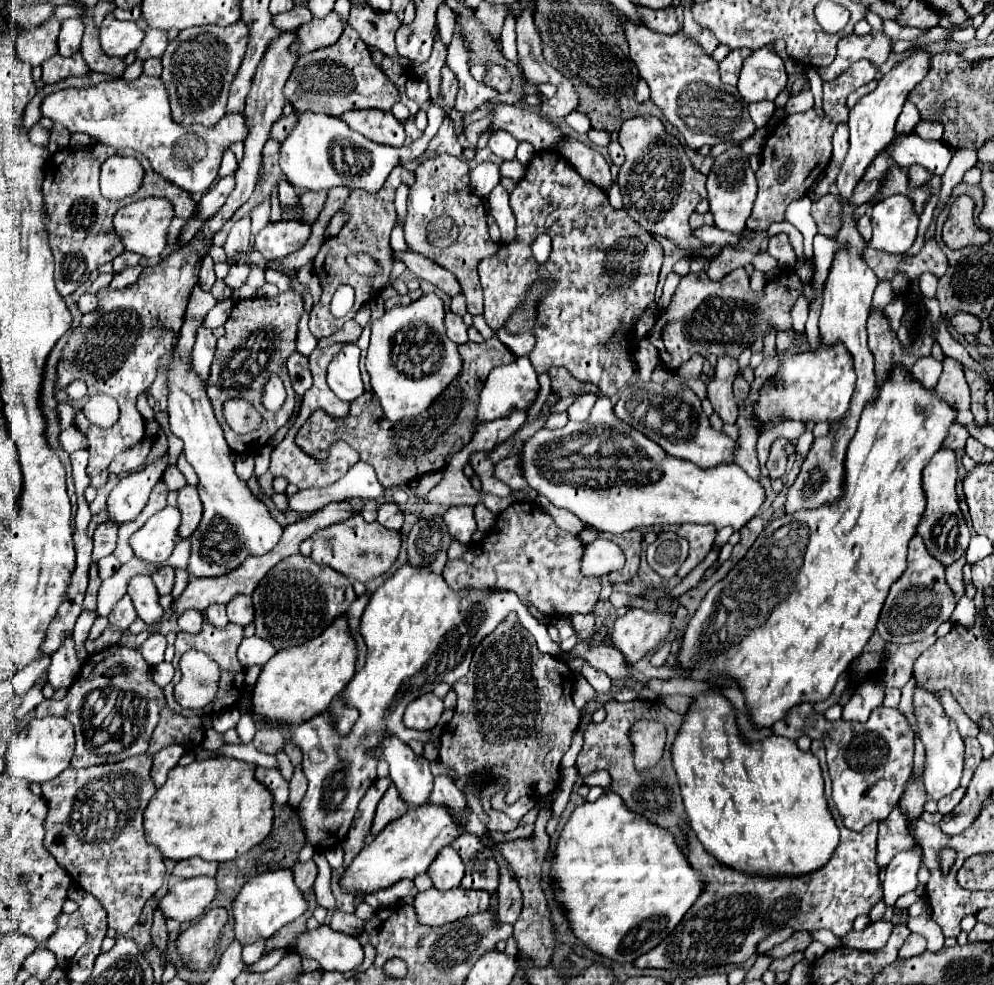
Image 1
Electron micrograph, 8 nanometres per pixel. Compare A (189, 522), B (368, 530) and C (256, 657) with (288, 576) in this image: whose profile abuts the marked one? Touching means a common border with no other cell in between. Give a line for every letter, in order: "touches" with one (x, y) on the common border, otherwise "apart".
A: apart
B: touches (331, 568)
C: touches (266, 640)

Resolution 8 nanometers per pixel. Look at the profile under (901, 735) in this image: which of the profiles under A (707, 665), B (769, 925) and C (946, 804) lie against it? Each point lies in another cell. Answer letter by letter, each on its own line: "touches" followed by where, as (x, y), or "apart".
A: touches (791, 709)
B: touches (860, 830)
C: apart

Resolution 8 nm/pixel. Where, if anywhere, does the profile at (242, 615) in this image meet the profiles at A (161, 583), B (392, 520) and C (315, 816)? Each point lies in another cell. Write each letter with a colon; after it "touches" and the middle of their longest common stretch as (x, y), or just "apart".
A: apart
B: apart
C: apart

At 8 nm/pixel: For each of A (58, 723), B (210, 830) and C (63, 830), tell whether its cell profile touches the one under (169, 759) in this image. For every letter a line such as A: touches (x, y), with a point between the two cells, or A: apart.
A: apart
B: touches (167, 775)
C: touches (149, 773)

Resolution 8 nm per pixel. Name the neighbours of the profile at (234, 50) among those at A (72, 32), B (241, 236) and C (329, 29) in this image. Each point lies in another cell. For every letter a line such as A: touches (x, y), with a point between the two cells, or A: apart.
A: apart
B: apart
C: apart

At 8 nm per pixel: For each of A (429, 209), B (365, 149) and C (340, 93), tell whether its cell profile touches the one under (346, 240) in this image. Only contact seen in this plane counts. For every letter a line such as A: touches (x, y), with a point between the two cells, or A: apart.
A: touches (414, 181)
B: touches (383, 183)
C: apart

